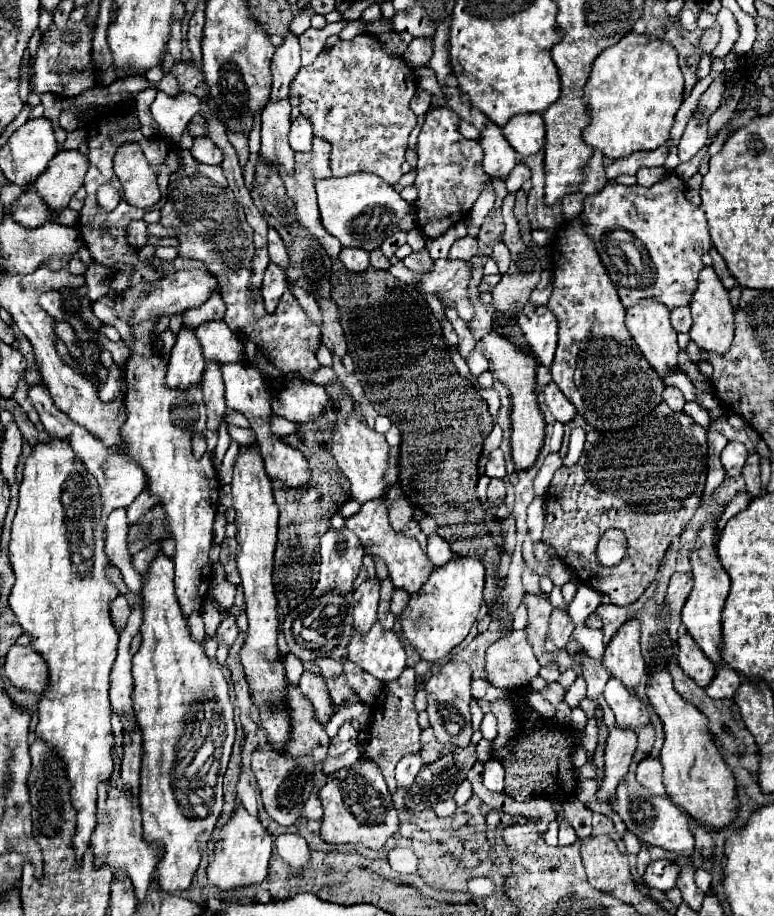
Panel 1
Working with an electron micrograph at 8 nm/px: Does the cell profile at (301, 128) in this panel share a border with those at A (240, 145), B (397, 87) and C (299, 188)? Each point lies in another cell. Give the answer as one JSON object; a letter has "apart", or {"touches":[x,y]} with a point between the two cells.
{"A":"apart","B":{"touches":[309,121]},"C":{"touches":[308,150]}}

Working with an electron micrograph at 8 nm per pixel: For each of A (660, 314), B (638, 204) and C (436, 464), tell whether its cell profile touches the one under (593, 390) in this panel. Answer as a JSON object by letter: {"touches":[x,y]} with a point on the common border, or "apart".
{"A":{"touches":[639,348]},"B":{"touches":[602,263]},"C":"apart"}

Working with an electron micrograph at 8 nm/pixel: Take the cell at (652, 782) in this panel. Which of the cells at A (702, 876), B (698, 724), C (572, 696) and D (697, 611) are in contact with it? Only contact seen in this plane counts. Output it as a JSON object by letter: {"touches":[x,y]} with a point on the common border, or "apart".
{"A":"apart","B":{"touches":[662,775]},"C":"apart","D":"apart"}

